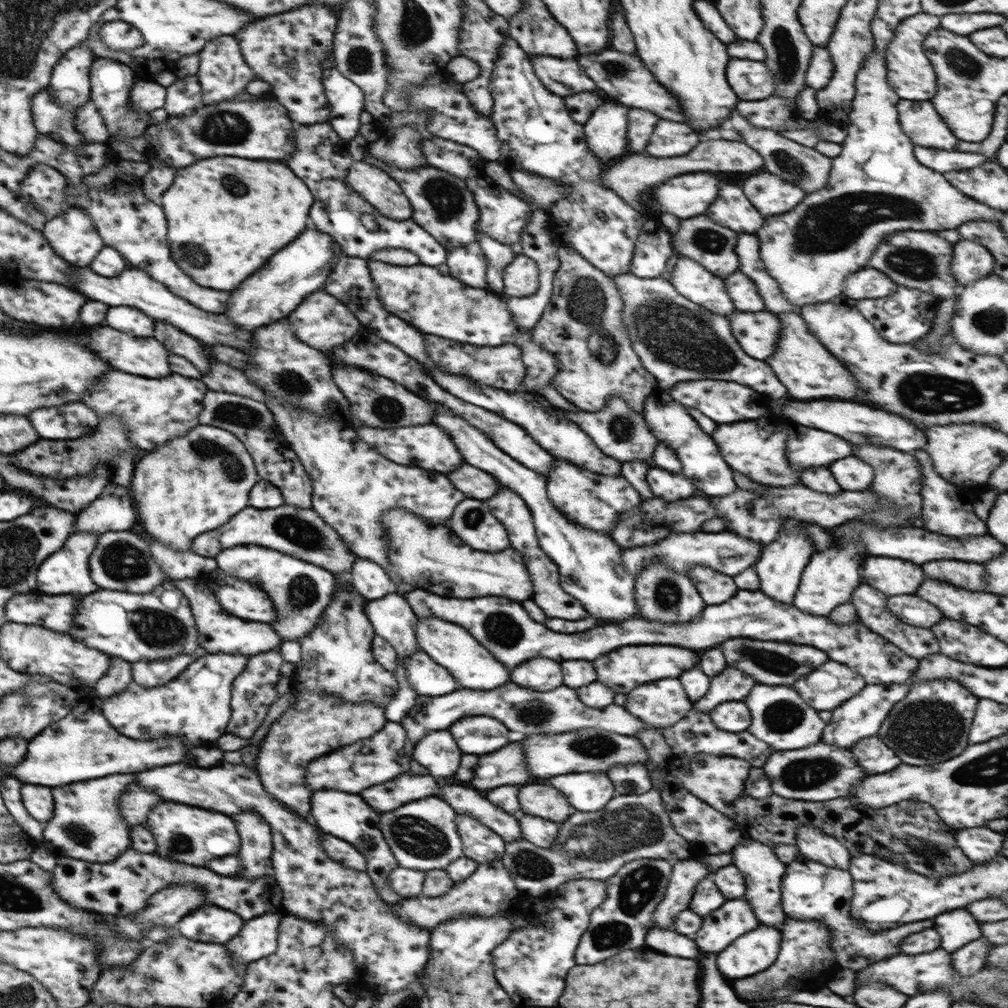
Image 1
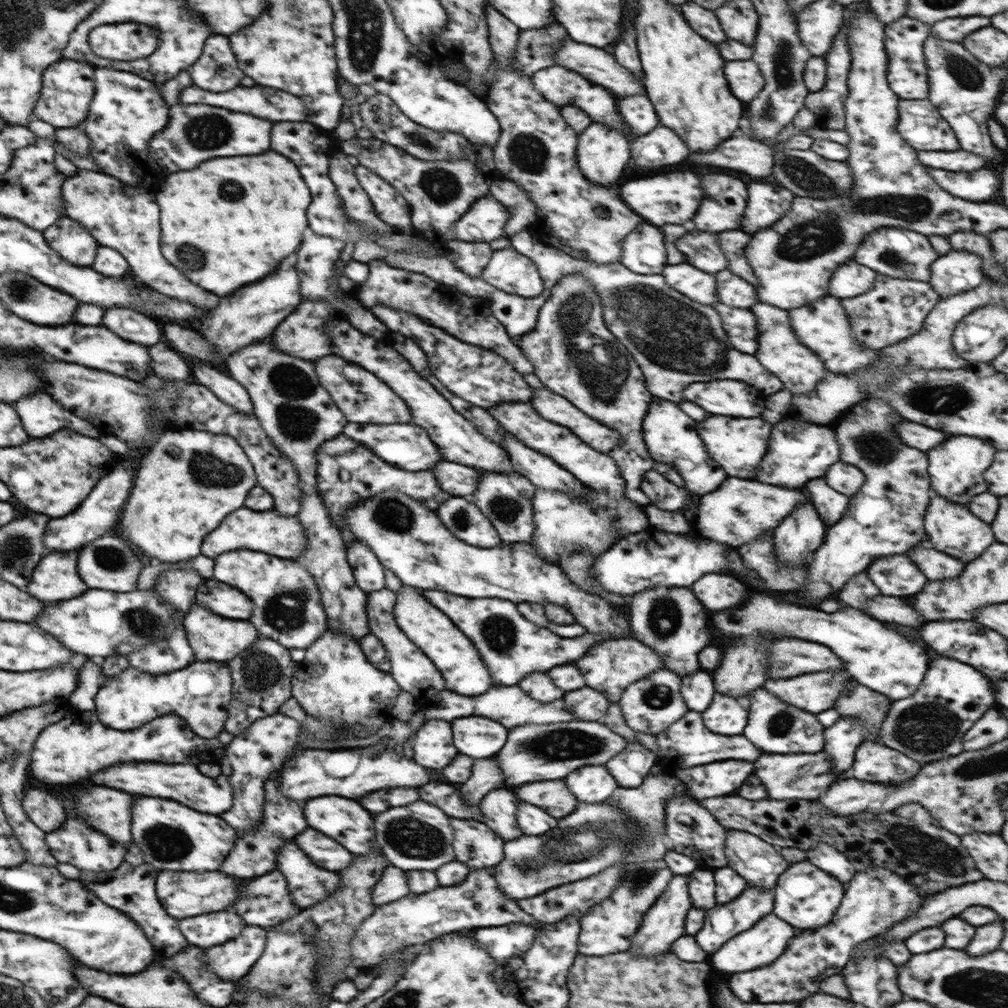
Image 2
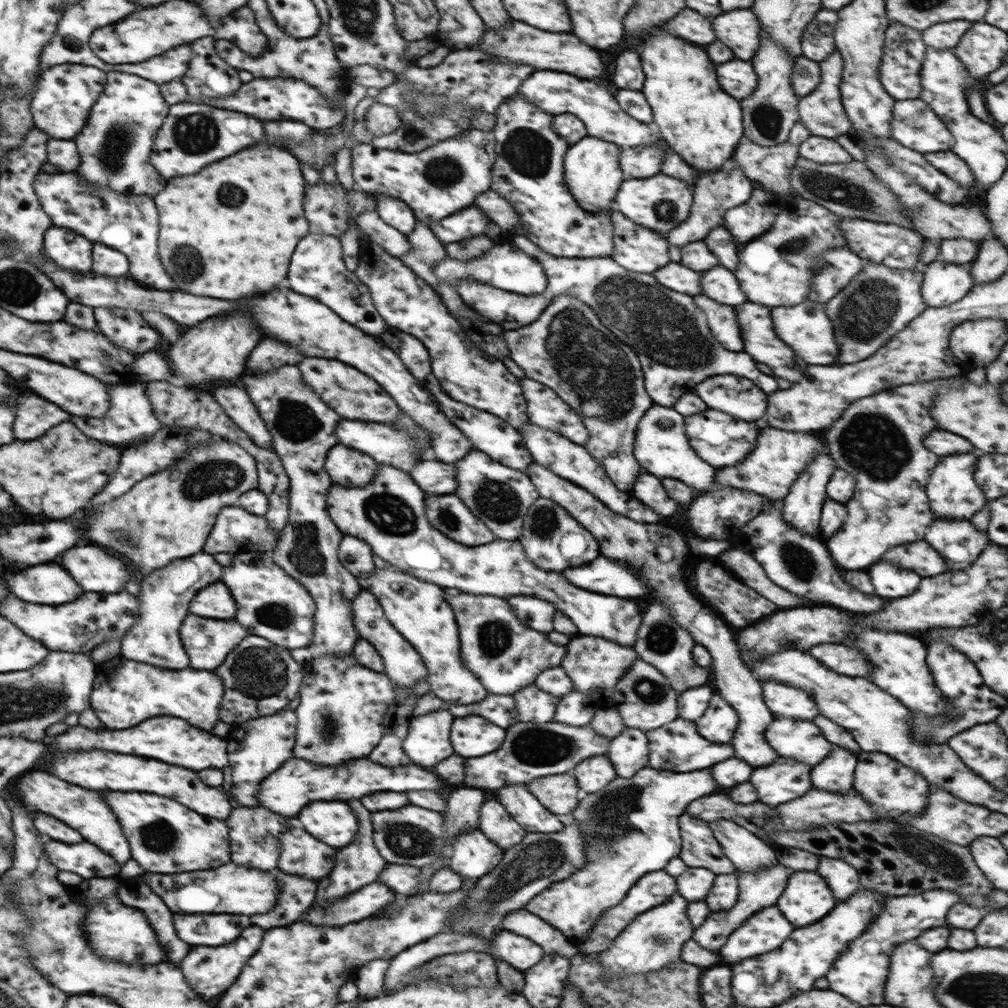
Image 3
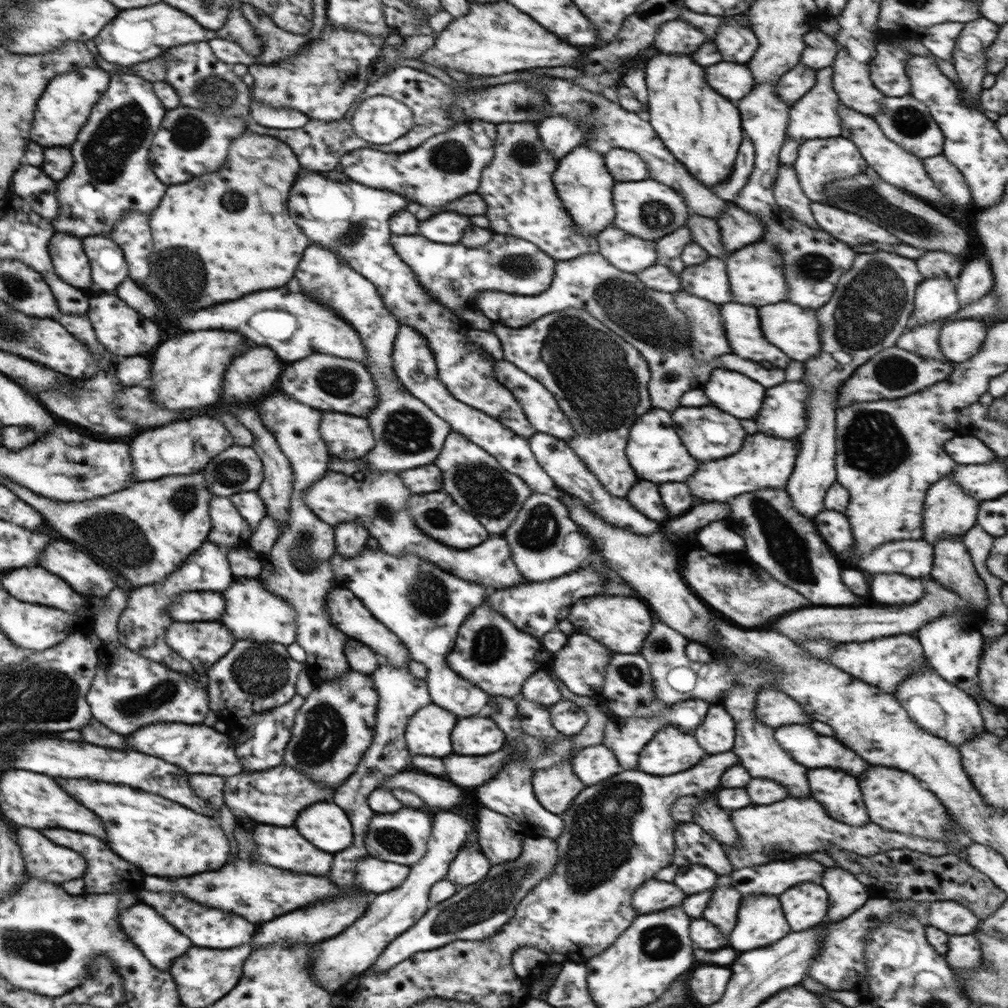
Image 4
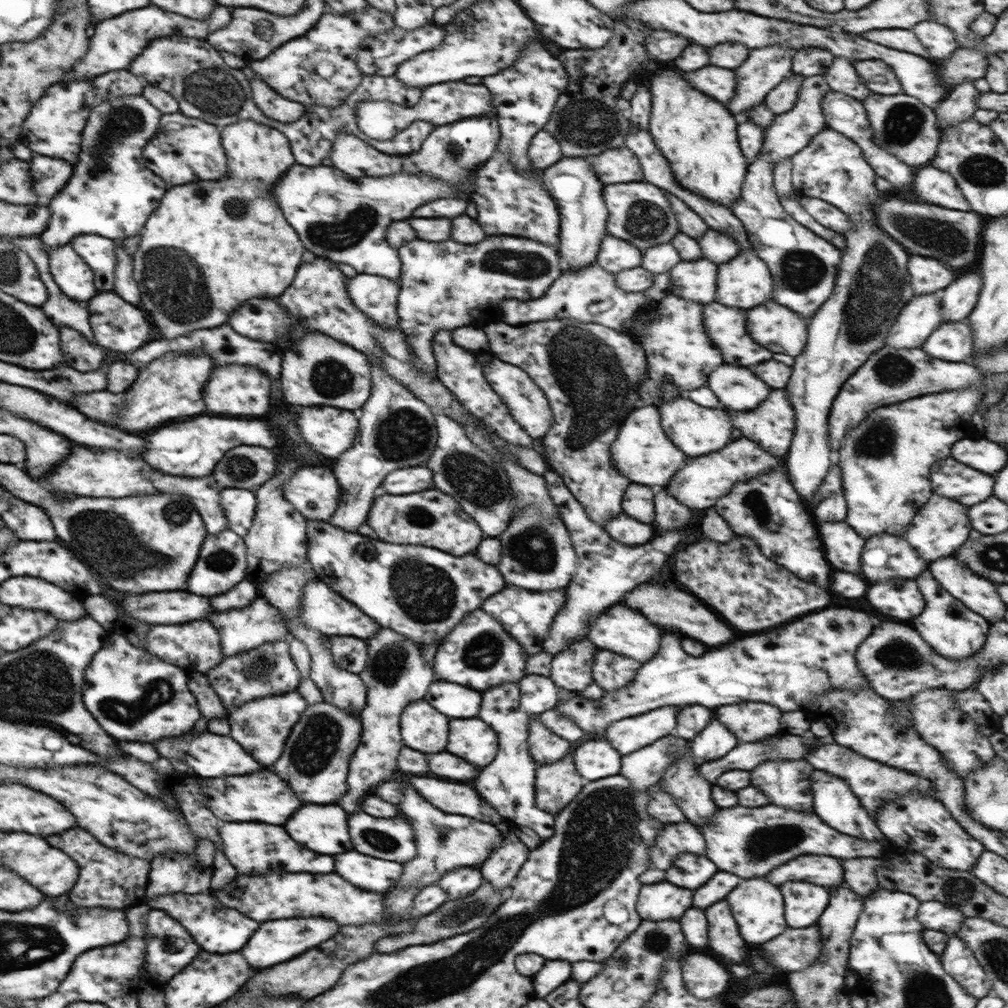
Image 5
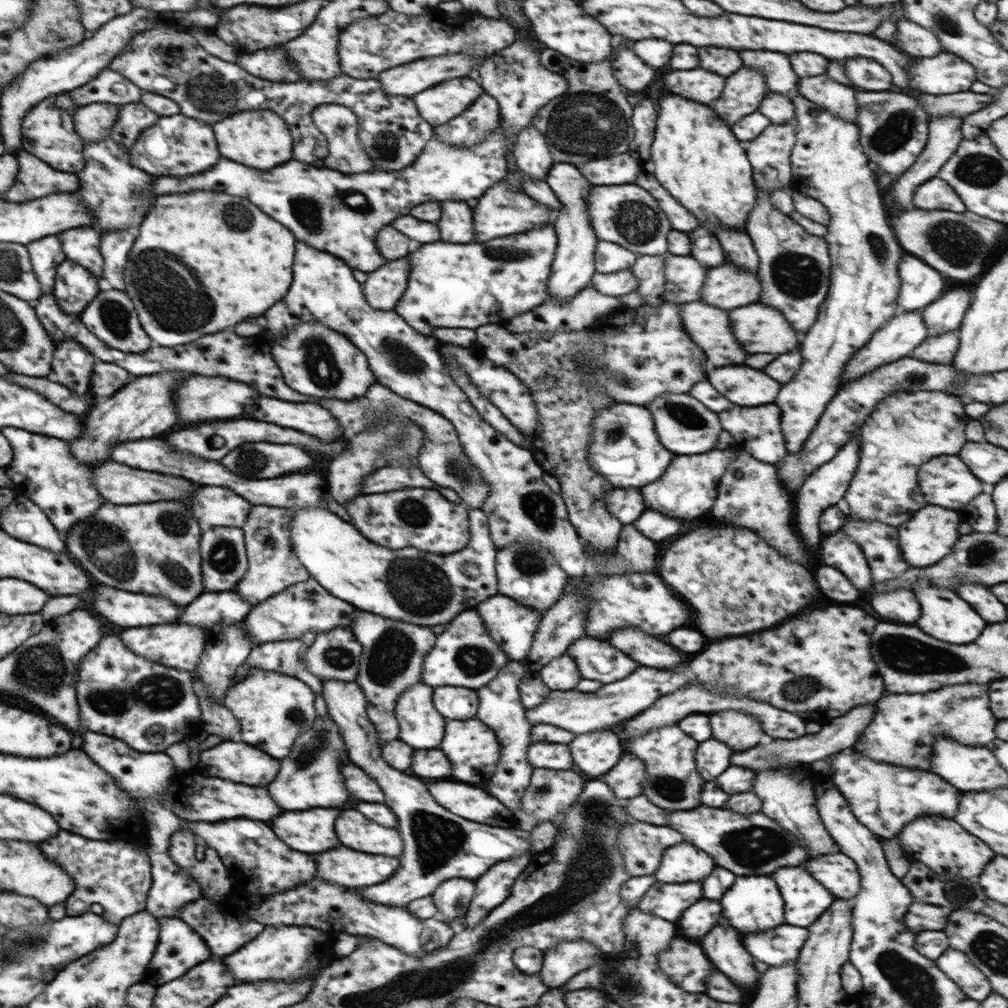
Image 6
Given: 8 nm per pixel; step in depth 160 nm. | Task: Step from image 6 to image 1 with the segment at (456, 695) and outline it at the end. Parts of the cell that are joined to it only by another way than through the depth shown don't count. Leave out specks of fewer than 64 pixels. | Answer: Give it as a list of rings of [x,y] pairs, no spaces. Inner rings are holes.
[[[417,616],[415,631],[420,650],[450,672],[460,688],[490,690],[508,682],[510,672],[502,664],[498,664],[498,660],[490,656],[490,652],[480,646],[465,628],[436,617]]]

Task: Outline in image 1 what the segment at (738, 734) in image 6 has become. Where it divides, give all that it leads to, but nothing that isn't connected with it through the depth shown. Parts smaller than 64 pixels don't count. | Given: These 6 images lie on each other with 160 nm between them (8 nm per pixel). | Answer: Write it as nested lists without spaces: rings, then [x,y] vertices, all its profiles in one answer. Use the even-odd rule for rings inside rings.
[[[830,660],[822,664],[822,668],[816,668],[814,672],[794,682],[792,688],[806,704],[817,711],[832,711],[850,696],[858,694],[866,684],[867,682],[857,672],[852,672],[849,666],[846,668],[844,664]]]

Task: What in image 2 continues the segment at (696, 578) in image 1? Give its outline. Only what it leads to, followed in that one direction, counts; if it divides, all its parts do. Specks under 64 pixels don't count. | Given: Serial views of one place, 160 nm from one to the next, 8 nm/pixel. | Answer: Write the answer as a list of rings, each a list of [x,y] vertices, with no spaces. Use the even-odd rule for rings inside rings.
[[[706,574],[700,580],[696,580],[690,590],[698,596],[698,600],[710,608],[710,610],[726,610],[726,608],[734,608],[742,602],[746,602],[748,592],[754,590],[746,590],[742,582],[738,582],[736,578],[730,576],[722,576],[722,574]]]

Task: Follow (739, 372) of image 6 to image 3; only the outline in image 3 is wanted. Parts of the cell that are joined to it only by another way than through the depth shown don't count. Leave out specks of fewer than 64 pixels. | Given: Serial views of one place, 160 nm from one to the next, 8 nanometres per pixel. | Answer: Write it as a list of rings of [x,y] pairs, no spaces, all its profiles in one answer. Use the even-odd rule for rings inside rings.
[[[712,376],[700,382],[694,393],[708,404],[708,408],[722,410],[734,418],[752,422],[766,412],[766,394],[752,382],[740,376]]]

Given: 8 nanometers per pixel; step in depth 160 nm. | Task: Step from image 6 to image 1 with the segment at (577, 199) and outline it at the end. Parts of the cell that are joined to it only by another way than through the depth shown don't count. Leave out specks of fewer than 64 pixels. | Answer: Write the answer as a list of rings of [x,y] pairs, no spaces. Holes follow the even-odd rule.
[[[608,100],[583,125],[586,144],[604,166],[628,154],[628,107]]]

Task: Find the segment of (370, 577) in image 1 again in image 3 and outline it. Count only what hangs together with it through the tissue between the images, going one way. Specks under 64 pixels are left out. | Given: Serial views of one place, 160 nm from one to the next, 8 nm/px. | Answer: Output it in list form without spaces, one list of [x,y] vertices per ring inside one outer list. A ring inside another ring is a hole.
[[[343,535],[337,552],[342,566],[347,568],[358,579],[373,575],[376,568],[372,561],[371,546],[358,537]]]

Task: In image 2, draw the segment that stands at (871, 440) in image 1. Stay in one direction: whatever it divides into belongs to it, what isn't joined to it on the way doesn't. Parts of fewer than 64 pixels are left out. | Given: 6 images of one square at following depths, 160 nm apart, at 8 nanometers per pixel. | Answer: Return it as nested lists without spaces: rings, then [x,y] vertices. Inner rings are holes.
[[[903,420],[895,424],[895,428],[892,430],[910,449],[918,449],[926,453],[942,441],[946,441],[946,436],[948,436],[946,433],[934,429],[923,424]]]

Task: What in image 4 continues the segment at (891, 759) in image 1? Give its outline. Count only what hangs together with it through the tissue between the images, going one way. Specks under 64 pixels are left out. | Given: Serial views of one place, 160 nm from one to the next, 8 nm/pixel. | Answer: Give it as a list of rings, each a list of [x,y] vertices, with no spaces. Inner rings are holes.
[[[872,766],[862,776],[860,790],[864,794],[869,820],[874,824],[902,834],[949,842],[951,822],[947,810],[940,799],[927,789],[921,780],[910,773],[887,766]]]

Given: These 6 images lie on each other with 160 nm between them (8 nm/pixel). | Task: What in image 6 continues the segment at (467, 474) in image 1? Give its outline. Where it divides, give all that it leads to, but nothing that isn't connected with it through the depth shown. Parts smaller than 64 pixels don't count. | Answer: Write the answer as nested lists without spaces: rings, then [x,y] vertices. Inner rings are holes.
[[[382,468],[365,476],[361,484],[364,495],[402,490],[403,488],[433,488],[443,495],[449,502],[464,505],[458,493],[452,488],[442,488],[435,485],[420,469],[413,468]]]

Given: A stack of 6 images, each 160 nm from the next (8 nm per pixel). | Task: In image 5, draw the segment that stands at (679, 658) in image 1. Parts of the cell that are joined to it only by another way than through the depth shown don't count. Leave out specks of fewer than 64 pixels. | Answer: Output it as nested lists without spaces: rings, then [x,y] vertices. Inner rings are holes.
[[[587,638],[568,644],[553,656],[550,678],[558,688],[580,694],[593,682],[592,663],[598,649]]]

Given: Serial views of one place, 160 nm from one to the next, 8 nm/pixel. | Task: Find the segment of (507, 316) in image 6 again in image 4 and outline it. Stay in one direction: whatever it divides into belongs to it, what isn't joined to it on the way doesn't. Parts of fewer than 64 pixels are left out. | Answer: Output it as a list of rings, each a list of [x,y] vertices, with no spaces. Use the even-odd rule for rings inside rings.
[[[493,233],[492,238],[478,248],[466,248],[462,243],[434,244],[418,234],[391,234],[391,243],[429,295],[450,312],[464,308],[476,310],[478,294],[486,290],[518,294],[520,298],[536,296],[551,286],[558,261],[529,240],[498,233]],[[399,325],[393,344],[393,370],[405,390],[426,404],[426,407],[434,411],[442,420],[445,420],[452,427],[452,431],[458,432],[460,436],[494,456],[502,468],[519,476],[528,486],[533,488],[534,492],[550,493],[556,487],[555,482],[536,460],[528,440],[514,434],[510,428],[506,428],[495,418],[454,399],[454,396],[438,379],[436,362],[434,362],[434,356],[428,346],[426,337],[420,332],[411,326]]]

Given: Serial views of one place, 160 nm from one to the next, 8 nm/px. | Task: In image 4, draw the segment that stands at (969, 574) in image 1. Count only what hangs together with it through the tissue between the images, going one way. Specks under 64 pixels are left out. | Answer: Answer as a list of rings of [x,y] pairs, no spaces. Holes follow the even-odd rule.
[[[923,539],[884,543],[882,548],[860,558],[858,568],[870,574],[896,572],[921,580],[930,576],[934,564],[933,547]]]

